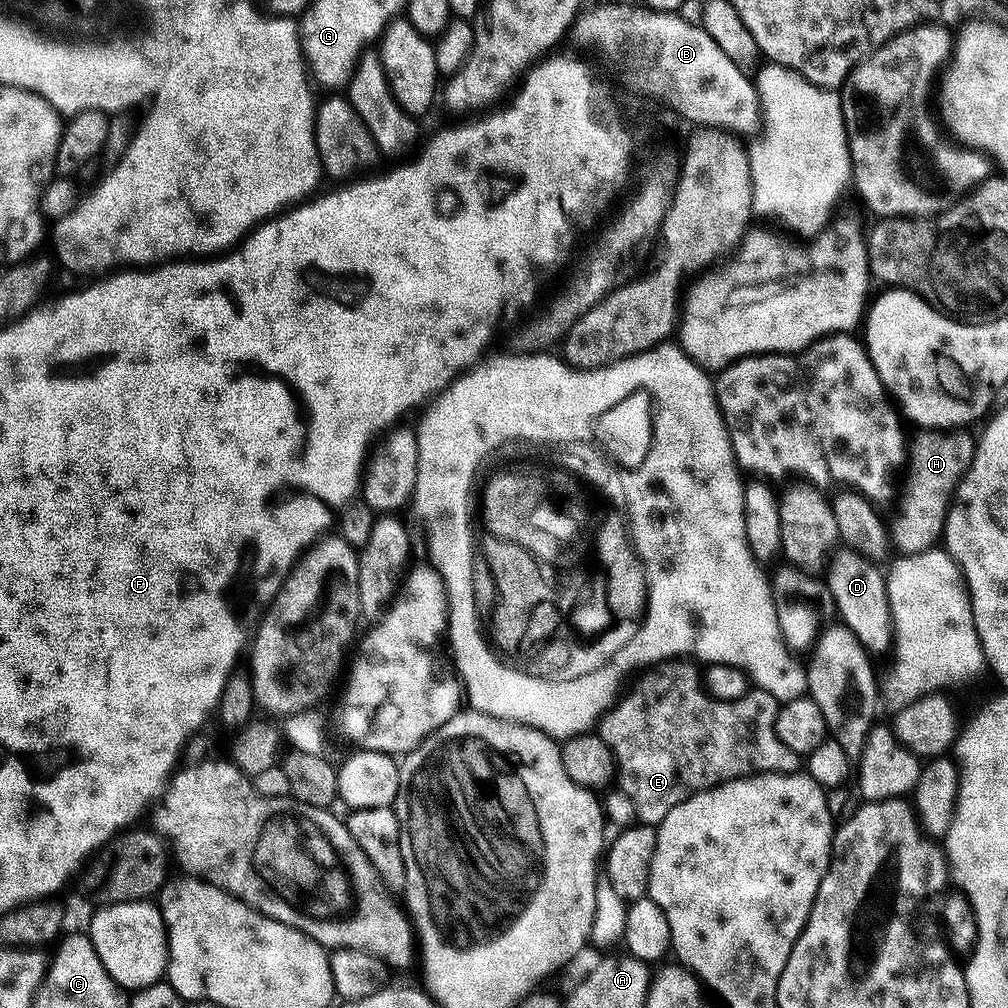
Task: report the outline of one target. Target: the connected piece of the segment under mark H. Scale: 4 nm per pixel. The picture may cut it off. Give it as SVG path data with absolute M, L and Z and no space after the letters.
M920 430L910 440L910 468L912 474L904 490L900 517L891 527L890 535L895 551L900 554L926 552L944 534L948 517L960 480L966 474L976 453L976 440L968 430Z

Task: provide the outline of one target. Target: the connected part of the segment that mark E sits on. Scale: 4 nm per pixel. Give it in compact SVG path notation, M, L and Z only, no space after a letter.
M688 658L651 665L643 673L645 676L628 693L625 691L598 721L598 734L616 759L614 784L632 803L632 812L639 823L659 826L678 802L686 802L686 798L725 784L727 780L740 780L762 772L801 771L802 757L778 738L776 716L781 701L759 690L749 690L737 700L719 700L709 693L701 669L699 672L695 666Z

